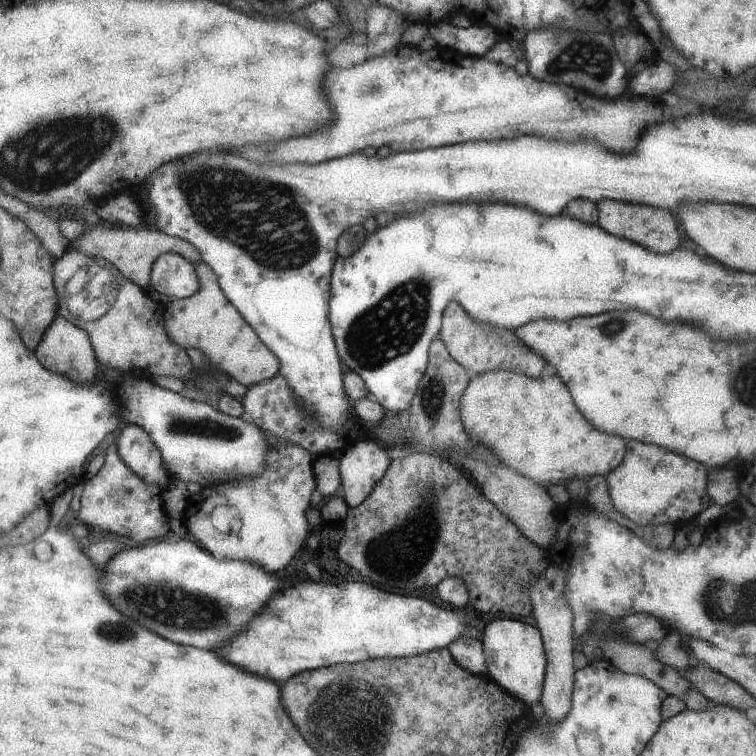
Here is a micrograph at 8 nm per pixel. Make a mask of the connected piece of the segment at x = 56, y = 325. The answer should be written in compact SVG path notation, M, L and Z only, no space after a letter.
M56 315L52 324L45 329L40 344L36 346L37 358L45 362L47 370L53 370L57 374L63 374L67 378L73 378L75 382L91 384L95 381L97 372L97 357L93 350L91 339L82 327L74 325L70 320Z

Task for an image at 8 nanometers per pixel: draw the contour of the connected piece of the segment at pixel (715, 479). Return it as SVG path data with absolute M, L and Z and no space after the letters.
M713 468L709 470L708 492L709 498L717 506L725 506L733 502L739 494L739 476L735 470L727 468Z

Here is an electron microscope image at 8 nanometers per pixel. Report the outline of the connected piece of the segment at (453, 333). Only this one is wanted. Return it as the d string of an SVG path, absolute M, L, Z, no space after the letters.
M449 302L449 310L444 312L445 316L440 321L440 332L437 336L461 366L477 371L478 374L494 370L514 370L525 376L538 378L545 366L545 359L536 351L529 350L529 347L517 338L516 329L477 324L465 314L465 310L457 302Z

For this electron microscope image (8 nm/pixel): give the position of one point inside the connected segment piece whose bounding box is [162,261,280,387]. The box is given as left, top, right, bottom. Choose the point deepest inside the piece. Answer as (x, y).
(206, 321)

